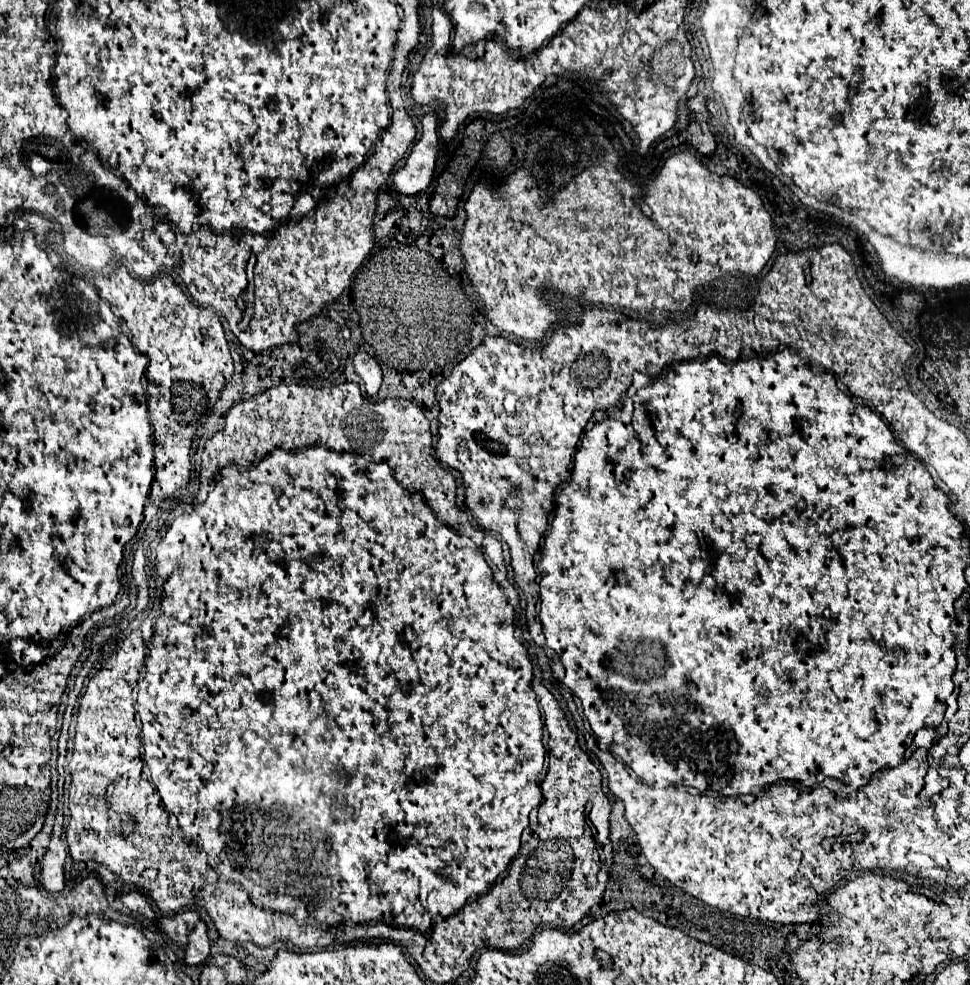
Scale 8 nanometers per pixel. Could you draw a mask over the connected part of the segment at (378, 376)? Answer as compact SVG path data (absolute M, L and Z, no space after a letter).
M358 352L354 356L354 370L364 380L366 394L374 396L380 390L380 384L382 384L382 370L380 370L378 362L370 354Z

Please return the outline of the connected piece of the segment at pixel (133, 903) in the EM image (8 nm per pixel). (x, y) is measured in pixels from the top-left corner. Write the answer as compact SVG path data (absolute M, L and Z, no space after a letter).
M130 890L130 892L126 892L126 894L122 896L122 902L124 902L124 906L126 906L128 910L140 912L140 914L150 916L150 918L156 916L156 912L154 912L154 908L150 906L150 902L148 902L148 900L144 898L144 894L140 894L138 890Z

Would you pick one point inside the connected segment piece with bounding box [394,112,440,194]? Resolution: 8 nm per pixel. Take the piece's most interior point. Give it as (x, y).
(416, 175)

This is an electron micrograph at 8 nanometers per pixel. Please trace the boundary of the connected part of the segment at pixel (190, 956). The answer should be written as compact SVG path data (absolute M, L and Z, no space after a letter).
M198 922L194 932L190 934L188 950L184 956L184 962L190 966L200 966L210 956L210 938L208 938L208 926L206 922Z

